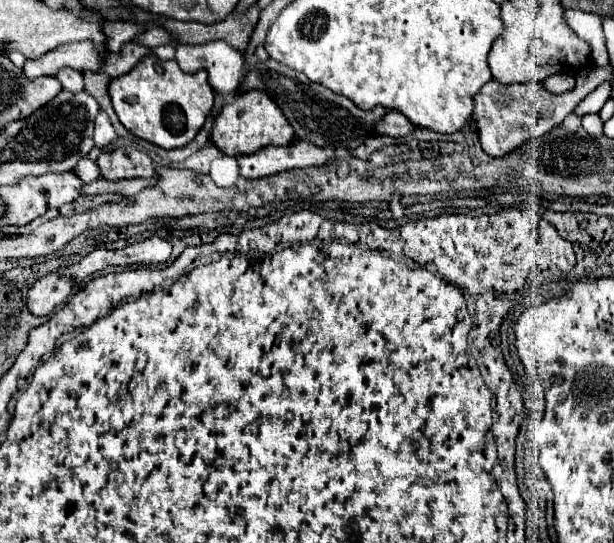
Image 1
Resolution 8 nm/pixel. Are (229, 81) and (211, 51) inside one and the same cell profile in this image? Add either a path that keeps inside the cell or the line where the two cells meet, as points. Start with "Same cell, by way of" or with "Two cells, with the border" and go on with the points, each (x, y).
Same cell, by way of (219, 63)

